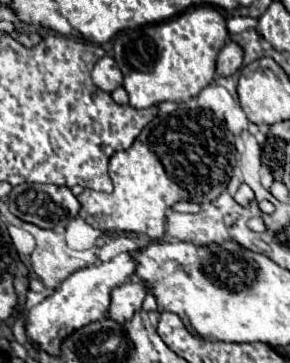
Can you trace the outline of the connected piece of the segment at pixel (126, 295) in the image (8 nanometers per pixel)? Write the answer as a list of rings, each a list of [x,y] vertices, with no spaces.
[[[137,279],[125,281],[123,285],[111,291],[111,305],[109,305],[107,317],[115,323],[131,321],[135,311],[141,309],[145,295],[147,295],[147,289]]]

